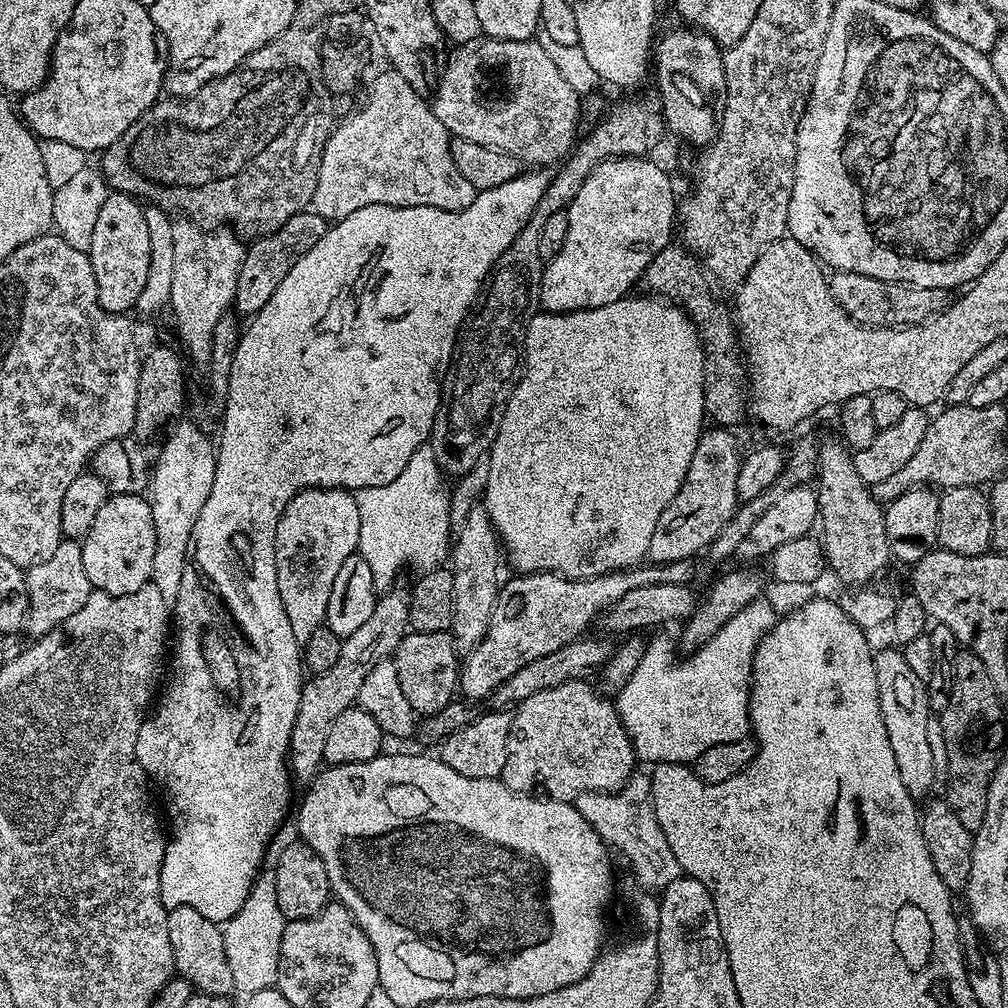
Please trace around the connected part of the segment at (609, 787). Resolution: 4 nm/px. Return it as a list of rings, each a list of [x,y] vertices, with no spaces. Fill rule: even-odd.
[[[588,680],[562,682],[562,686],[542,690],[542,694],[533,694],[521,704],[515,705],[506,766],[499,775],[507,788],[528,794],[539,789],[536,787],[541,784],[551,799],[572,802],[584,791],[613,793],[631,779],[634,775],[632,767],[638,764],[632,739],[628,737],[628,732],[616,713],[615,703],[607,695],[599,696],[590,685]]]

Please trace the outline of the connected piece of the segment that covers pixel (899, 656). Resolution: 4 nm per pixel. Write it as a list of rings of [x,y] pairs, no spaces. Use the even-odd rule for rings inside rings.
[[[884,648],[881,652],[879,649],[874,656],[882,722],[886,726],[886,738],[890,738],[890,750],[894,750],[894,762],[898,762],[902,786],[906,786],[913,800],[920,802],[929,795],[927,792],[931,790],[932,783],[938,780],[926,735],[926,722],[930,719],[928,689],[925,681],[920,680],[914,670],[910,670],[903,651],[892,648]]]

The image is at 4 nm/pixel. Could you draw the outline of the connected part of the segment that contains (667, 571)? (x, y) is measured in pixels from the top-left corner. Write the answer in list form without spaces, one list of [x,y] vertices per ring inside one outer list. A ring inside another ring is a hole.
[[[679,560],[669,564],[649,563],[585,580],[573,580],[554,572],[529,572],[513,575],[513,580],[505,579],[482,642],[463,659],[458,681],[459,695],[468,702],[487,701],[492,691],[518,674],[522,666],[537,658],[546,658],[546,654],[554,654],[554,650],[572,640],[581,639],[589,631],[587,628],[595,625],[604,611],[630,590],[655,584],[688,584],[692,566],[692,560]]]

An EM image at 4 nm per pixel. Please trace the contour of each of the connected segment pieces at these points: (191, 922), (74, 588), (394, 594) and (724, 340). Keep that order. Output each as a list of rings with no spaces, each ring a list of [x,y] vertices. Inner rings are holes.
[[[178,906],[168,909],[166,930],[170,930],[170,946],[174,950],[176,972],[197,993],[231,997],[236,992],[234,974],[230,974],[230,962],[226,960],[224,933],[217,921],[202,918],[202,914],[198,914],[198,910],[190,910],[190,906]]]
[[[61,539],[58,550],[46,558],[46,562],[33,564],[27,569],[28,582],[28,618],[26,632],[32,638],[45,636],[54,632],[70,618],[70,614],[78,614],[82,606],[86,606],[86,598],[90,598],[93,586],[90,578],[86,578],[86,569],[82,566],[81,541]]]
[[[393,587],[377,599],[374,614],[354,634],[343,637],[338,650],[338,659],[330,670],[317,676],[309,675],[303,681],[298,702],[298,714],[294,718],[294,730],[290,734],[288,747],[288,767],[290,776],[297,785],[311,785],[324,764],[326,750],[326,734],[330,734],[330,726],[334,726],[334,718],[342,714],[342,710],[353,707],[359,701],[362,682],[366,682],[366,674],[374,670],[378,662],[395,657],[396,648],[409,631],[408,623],[409,593]]]
[[[679,243],[667,244],[650,262],[642,277],[642,284],[651,295],[657,298],[666,298],[669,304],[681,308],[684,315],[692,318],[692,325],[696,327],[696,333],[700,335],[700,341],[704,344],[704,410],[709,417],[712,416],[717,425],[732,426],[735,420],[746,416],[746,368],[742,363],[742,348],[738,343],[738,333],[734,323],[733,313],[712,293],[709,277],[706,275],[703,264]]]

